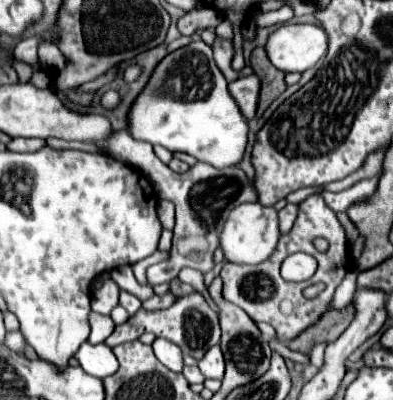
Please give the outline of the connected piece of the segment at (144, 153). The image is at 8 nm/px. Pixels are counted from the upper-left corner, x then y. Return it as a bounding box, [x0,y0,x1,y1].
[93,129,257,285]

